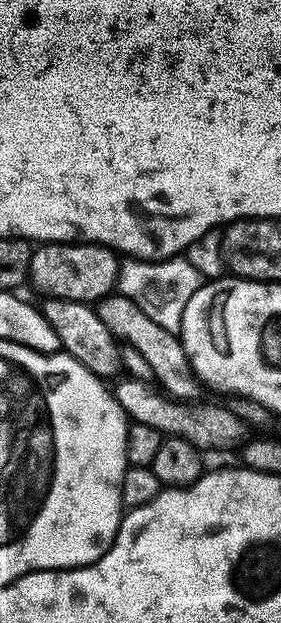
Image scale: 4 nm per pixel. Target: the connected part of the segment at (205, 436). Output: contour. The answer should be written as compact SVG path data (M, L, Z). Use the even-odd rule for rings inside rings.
M124 379L119 382L120 386L115 386L116 401L123 407L125 414L132 421L138 423L146 423L146 427L154 427L159 433L181 437L191 443L191 445L201 451L212 449L215 445L225 445L228 449L243 450L244 446L250 440L250 426L248 422L238 419L238 415L234 415L234 411L227 404L225 405L196 405L200 403L185 403L180 399L173 399L167 395L163 395L157 388L151 389L153 386L147 381L138 381L135 379Z

